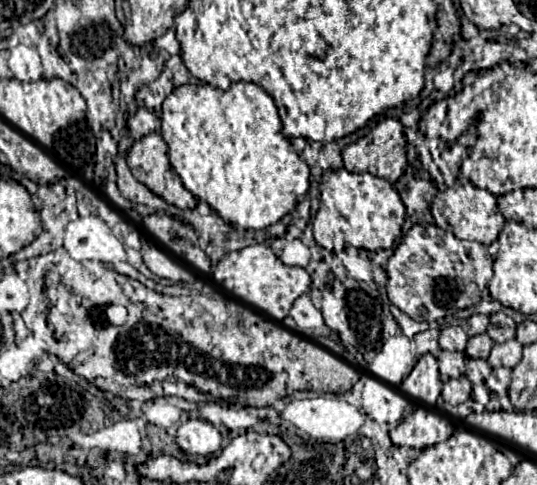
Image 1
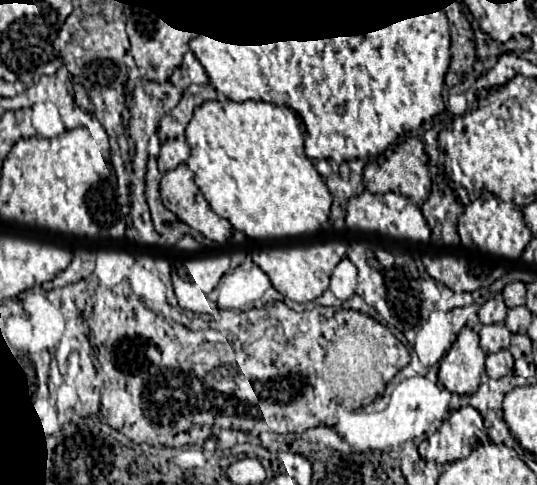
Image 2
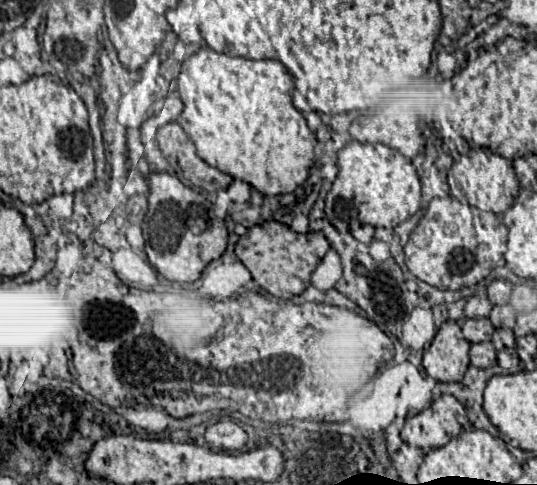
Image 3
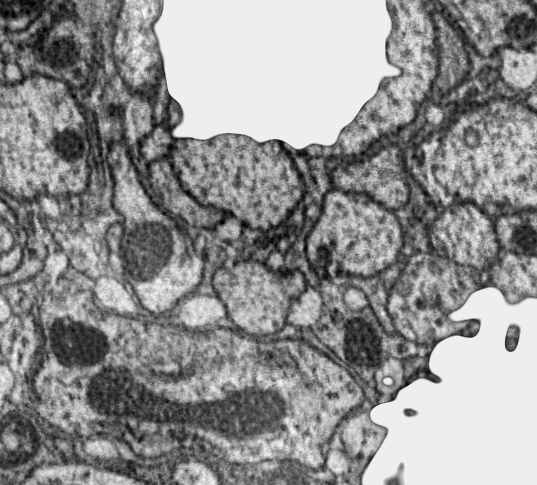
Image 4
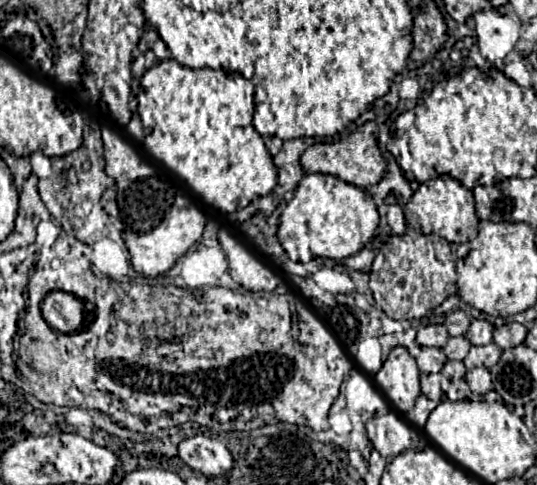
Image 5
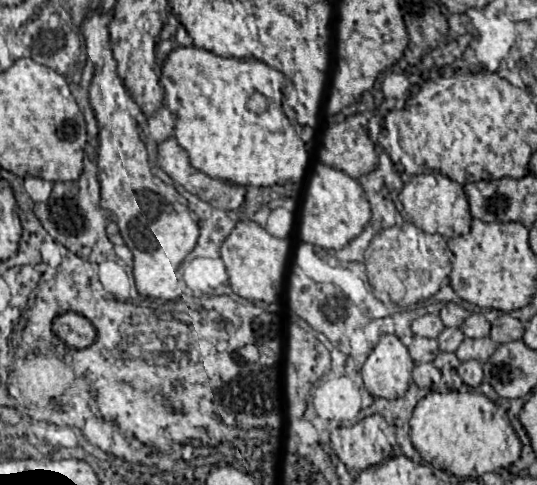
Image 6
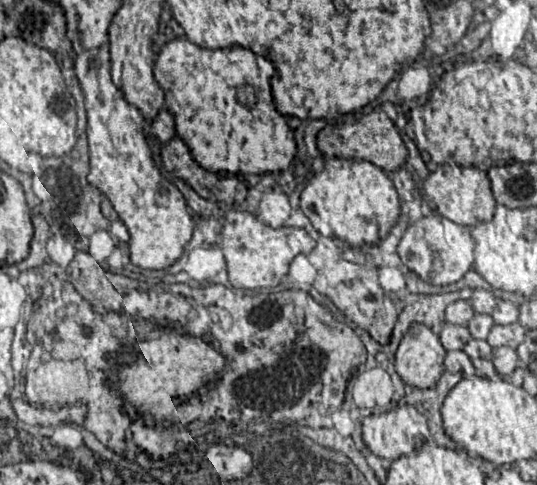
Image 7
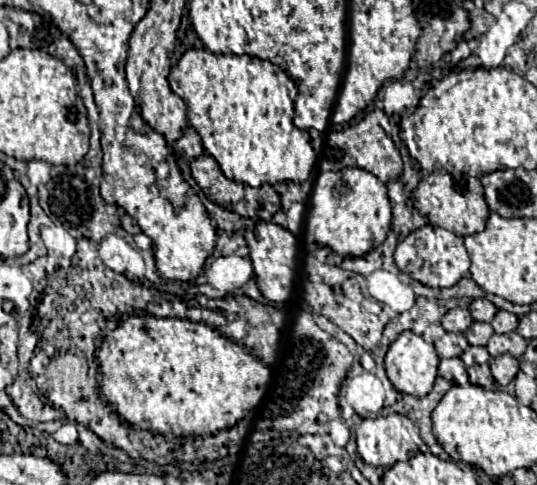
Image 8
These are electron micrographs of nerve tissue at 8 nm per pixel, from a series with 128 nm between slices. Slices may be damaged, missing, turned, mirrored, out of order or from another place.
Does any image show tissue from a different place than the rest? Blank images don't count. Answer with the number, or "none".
none

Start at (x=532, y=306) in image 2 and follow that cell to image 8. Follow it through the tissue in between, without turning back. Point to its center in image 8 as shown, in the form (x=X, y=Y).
(x=505, y=322)

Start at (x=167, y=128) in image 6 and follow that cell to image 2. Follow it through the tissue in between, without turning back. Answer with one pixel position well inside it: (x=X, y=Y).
(x=173, y=153)

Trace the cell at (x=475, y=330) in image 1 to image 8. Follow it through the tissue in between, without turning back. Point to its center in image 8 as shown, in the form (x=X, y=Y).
(x=483, y=310)

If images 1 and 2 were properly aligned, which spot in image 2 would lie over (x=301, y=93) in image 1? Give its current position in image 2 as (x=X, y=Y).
(x=323, y=111)

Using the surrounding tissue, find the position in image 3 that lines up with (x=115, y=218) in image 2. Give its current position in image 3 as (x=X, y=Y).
(x=86, y=160)

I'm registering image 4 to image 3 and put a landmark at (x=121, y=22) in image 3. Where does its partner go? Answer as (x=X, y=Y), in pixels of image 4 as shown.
(x=129, y=32)

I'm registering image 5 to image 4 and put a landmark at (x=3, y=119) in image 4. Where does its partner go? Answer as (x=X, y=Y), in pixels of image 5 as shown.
(x=2, y=80)

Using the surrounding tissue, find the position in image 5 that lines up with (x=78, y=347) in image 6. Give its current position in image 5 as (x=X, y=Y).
(x=70, y=327)

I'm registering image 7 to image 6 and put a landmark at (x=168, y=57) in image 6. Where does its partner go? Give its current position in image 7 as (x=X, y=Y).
(x=164, y=52)

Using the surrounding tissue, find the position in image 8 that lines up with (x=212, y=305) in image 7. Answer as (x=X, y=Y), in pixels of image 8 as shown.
(x=240, y=320)

